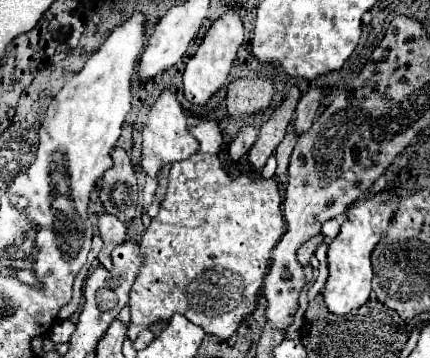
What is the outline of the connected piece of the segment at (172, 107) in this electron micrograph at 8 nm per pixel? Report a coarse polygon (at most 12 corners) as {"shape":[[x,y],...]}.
{"shape":[[162,91],[142,131],[142,169],[198,151],[172,91]]}

